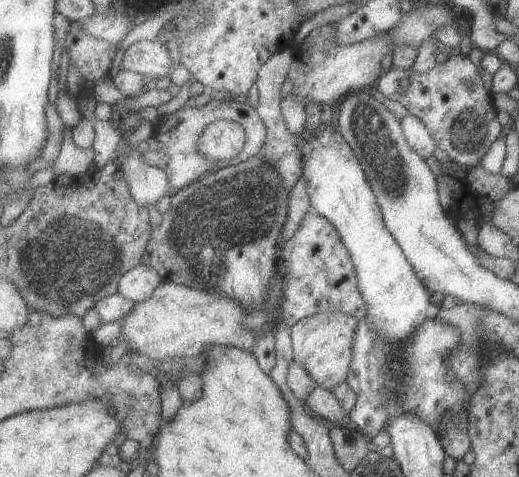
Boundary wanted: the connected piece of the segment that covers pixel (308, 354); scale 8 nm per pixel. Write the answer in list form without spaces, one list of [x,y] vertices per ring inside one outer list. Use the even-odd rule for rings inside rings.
[[[342,310],[300,320],[293,326],[295,361],[304,364],[306,370],[322,388],[331,391],[337,389],[350,376],[354,364],[354,342],[360,326],[360,318],[346,314]]]

